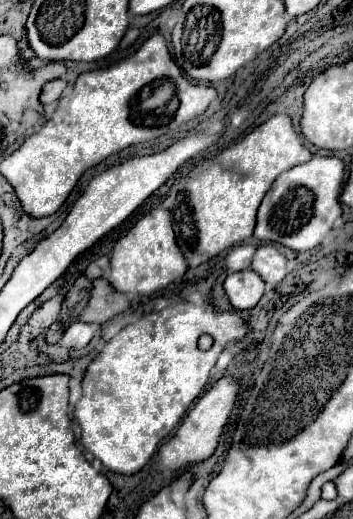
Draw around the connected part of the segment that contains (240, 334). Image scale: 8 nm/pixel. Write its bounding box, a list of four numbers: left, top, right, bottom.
[74,300,248,474]

